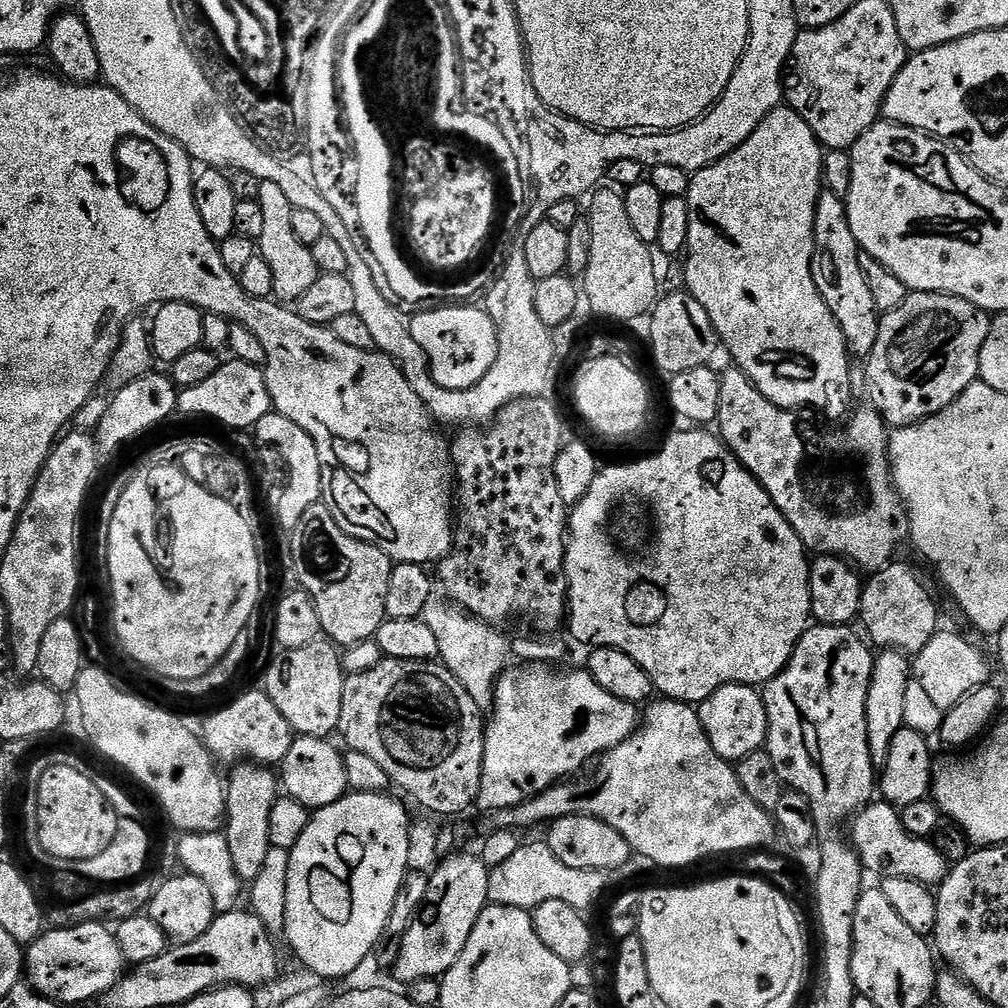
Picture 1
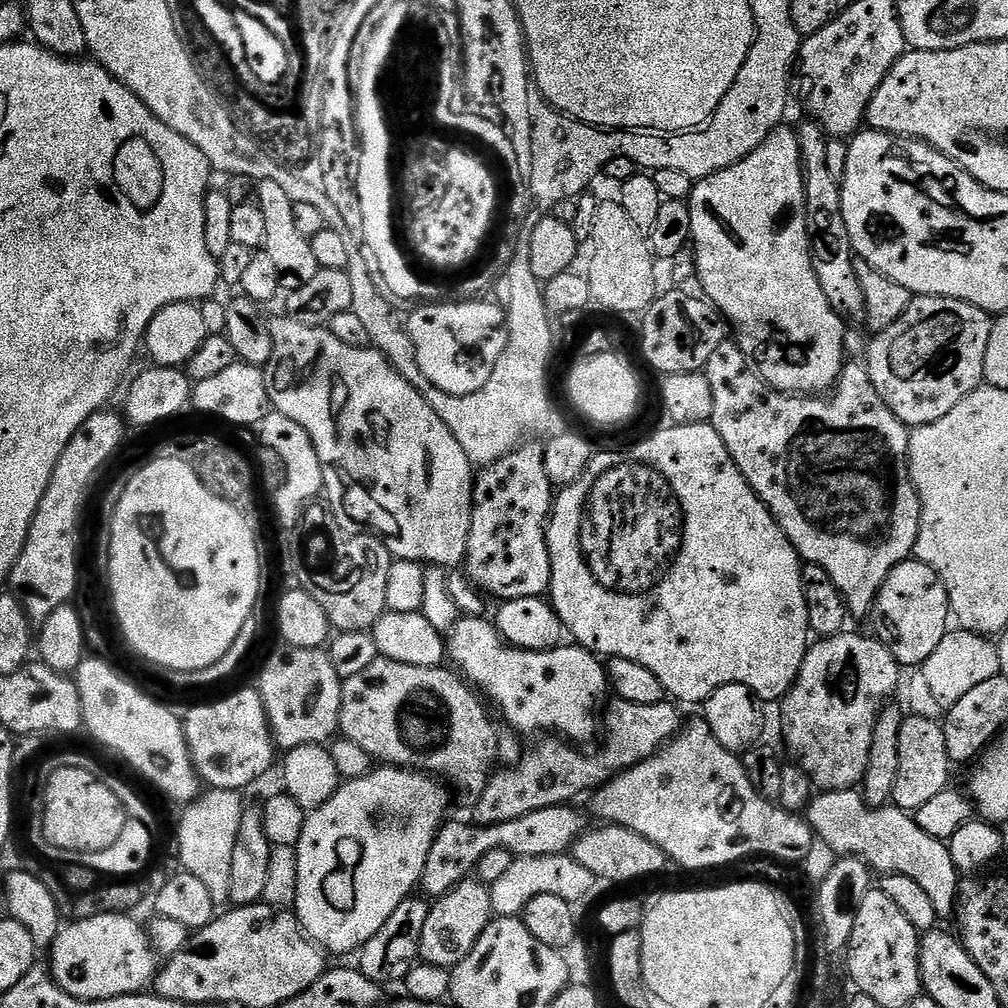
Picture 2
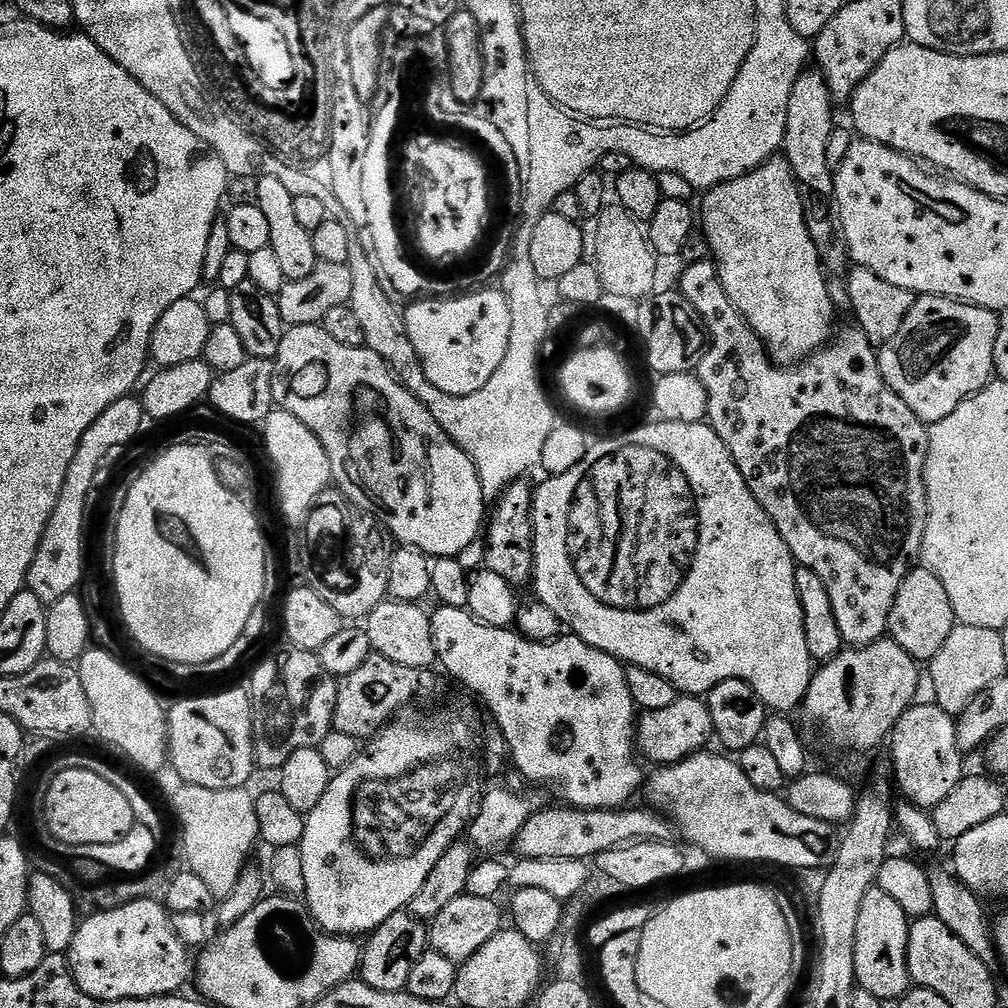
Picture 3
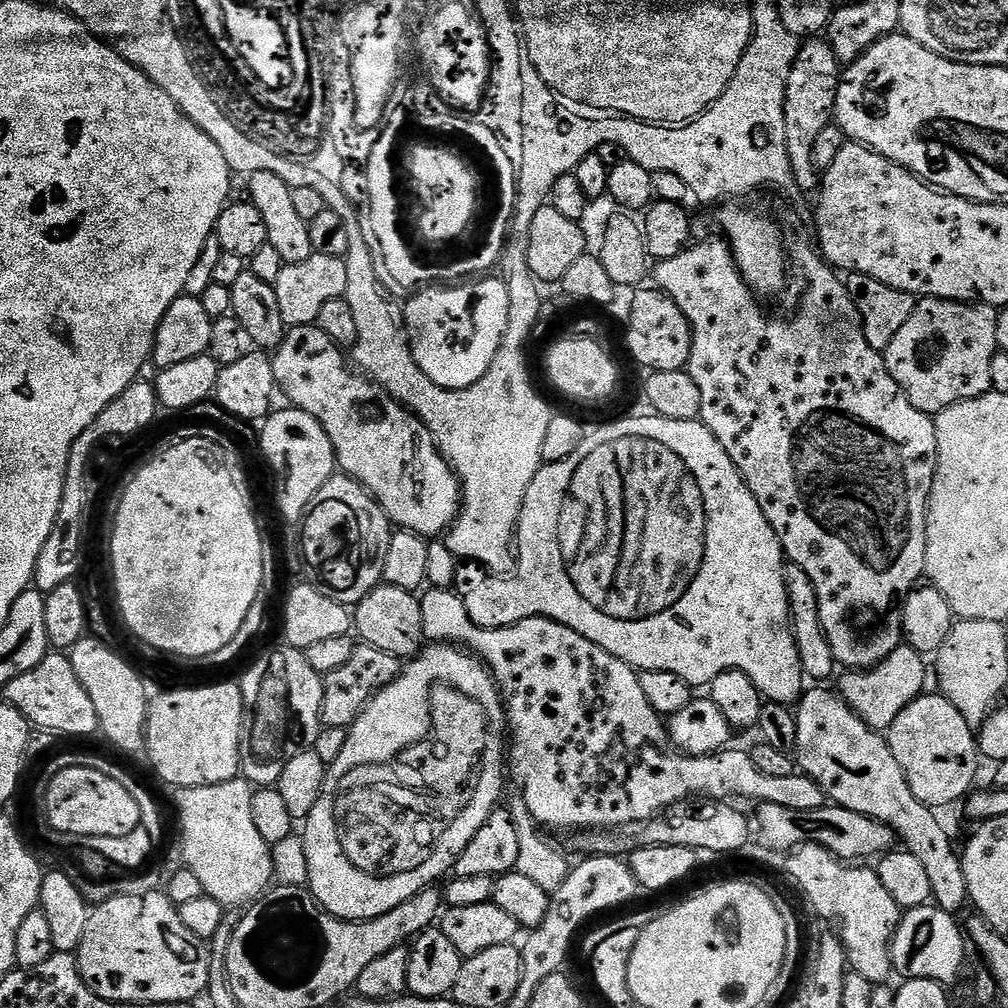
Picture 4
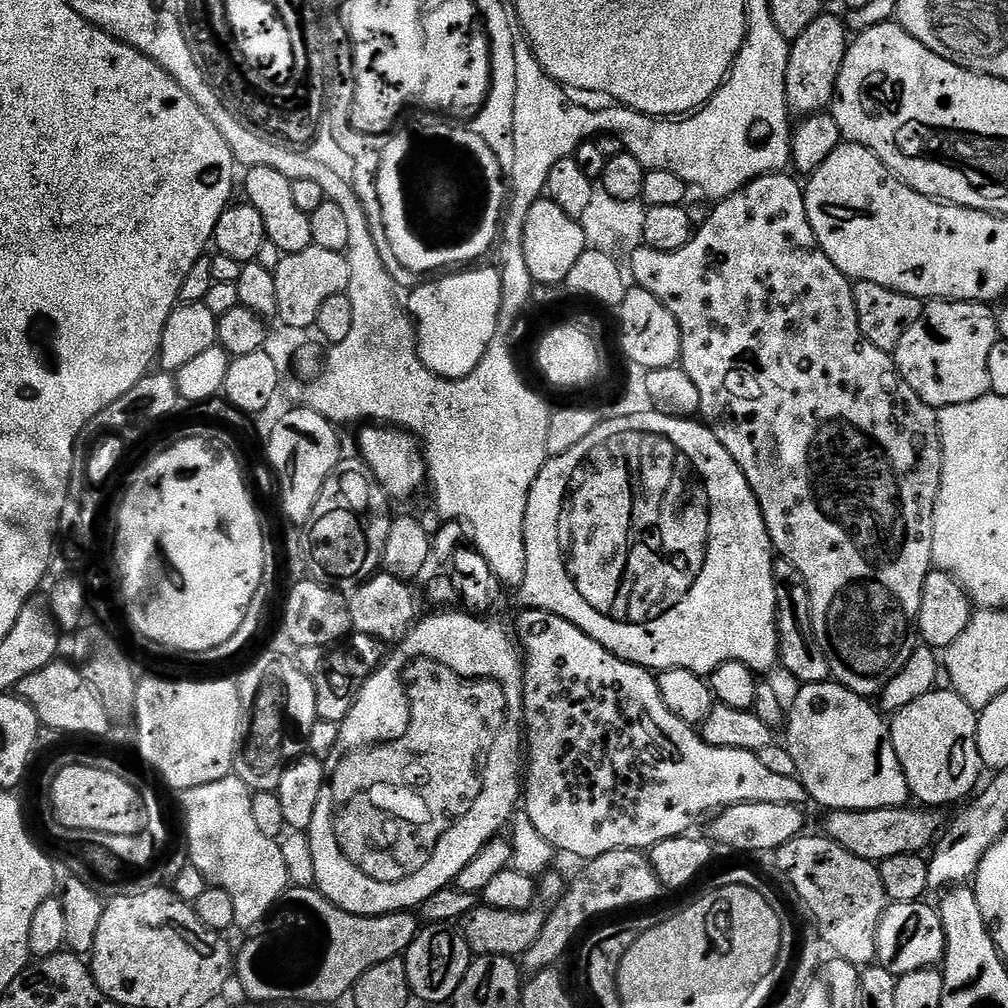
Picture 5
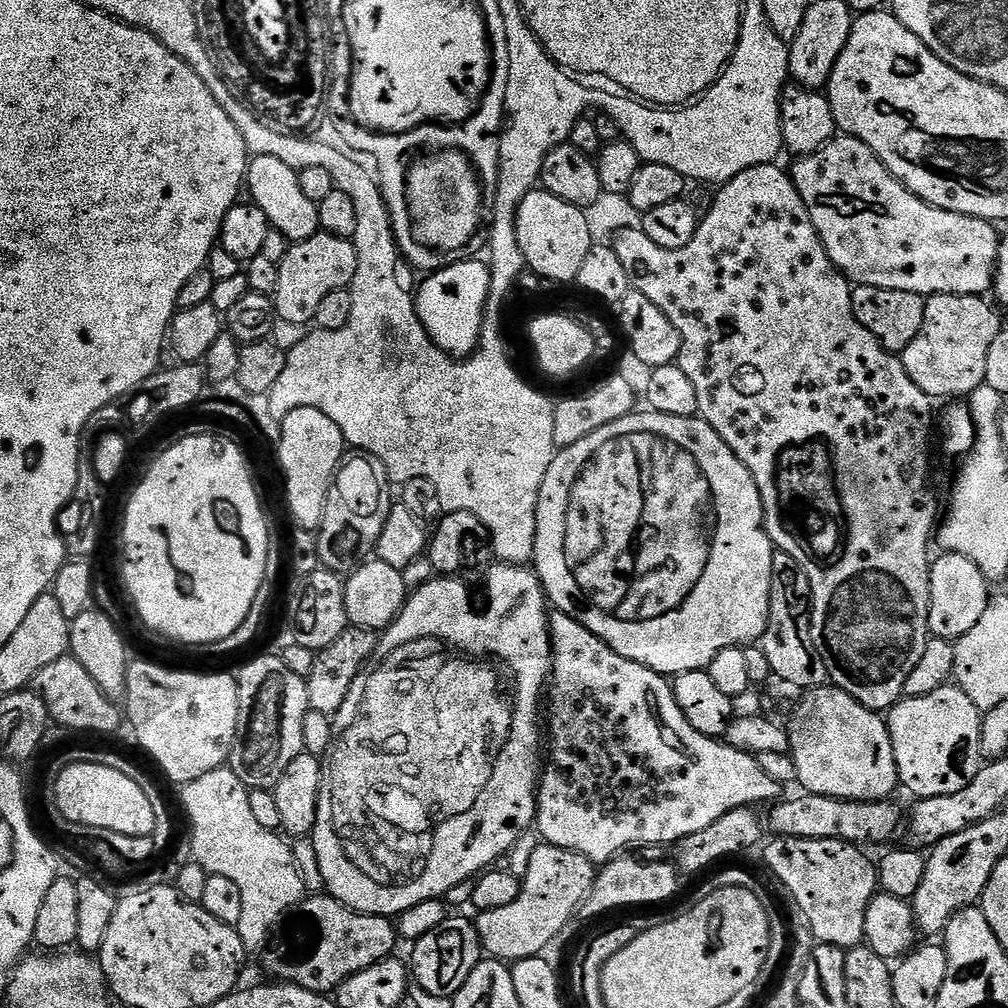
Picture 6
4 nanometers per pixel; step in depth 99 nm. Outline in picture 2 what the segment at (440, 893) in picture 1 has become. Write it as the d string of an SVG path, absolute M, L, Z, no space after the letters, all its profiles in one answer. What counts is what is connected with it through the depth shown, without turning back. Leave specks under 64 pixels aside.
M475 878L463 880L457 888L451 888L429 907L426 927L422 929L420 960L449 970L455 968L462 962L462 958L466 958L466 954L470 954L470 950L474 950L474 942L478 942L482 930L486 930L493 919L489 885Z

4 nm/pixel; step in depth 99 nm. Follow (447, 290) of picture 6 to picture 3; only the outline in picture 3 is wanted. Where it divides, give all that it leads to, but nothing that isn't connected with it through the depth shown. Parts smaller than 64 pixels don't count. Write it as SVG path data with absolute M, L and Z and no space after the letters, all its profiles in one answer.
M482 288L451 298L425 298L409 303L403 311L404 325L411 345L418 354L420 365L436 391L454 397L477 393L494 376L506 358L510 342L510 306L508 299L498 288Z

